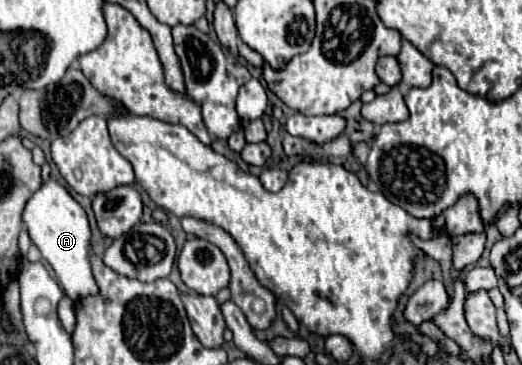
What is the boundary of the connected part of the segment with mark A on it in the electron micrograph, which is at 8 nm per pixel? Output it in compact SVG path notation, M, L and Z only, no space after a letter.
M52 178L46 180L26 202L22 220L30 234L30 240L42 252L42 258L52 266L58 276L58 284L64 288L66 296L72 300L82 298L84 294L96 294L98 286L90 270L88 250L90 250L90 226L84 208L68 194L64 186L54 182Z

